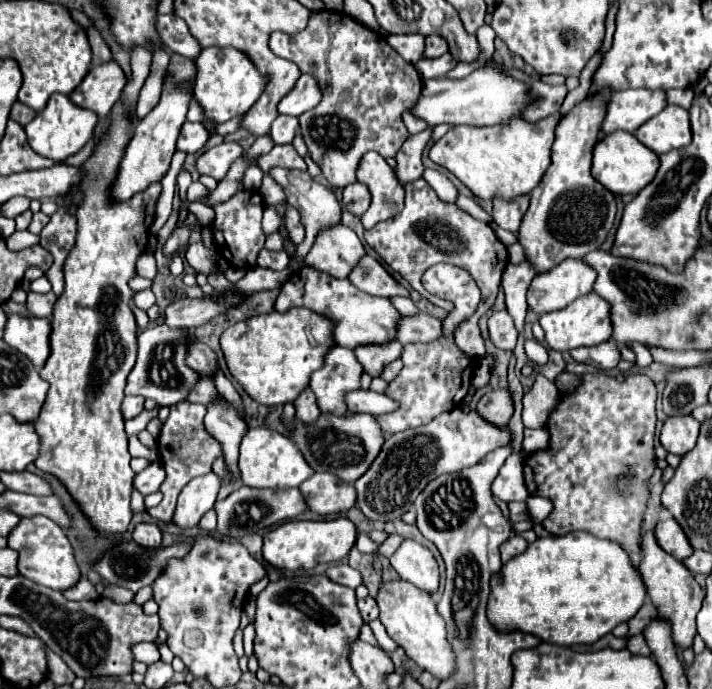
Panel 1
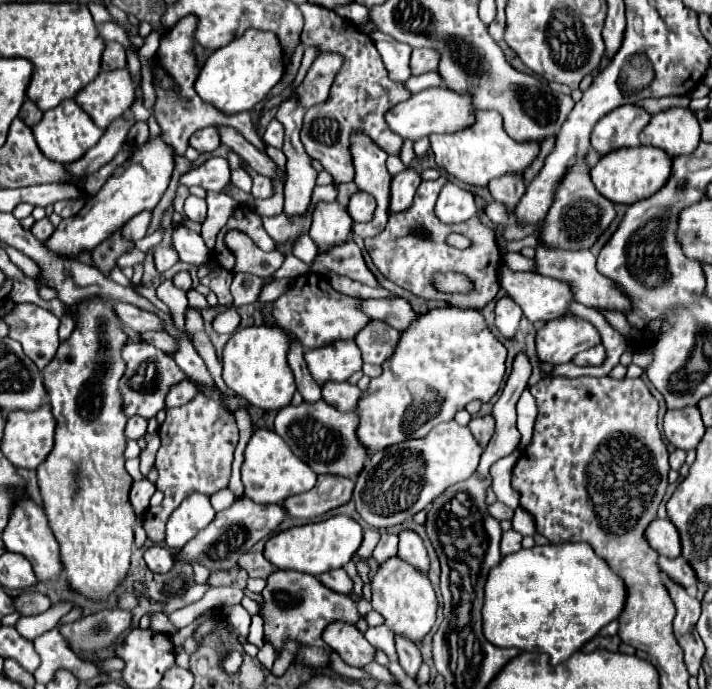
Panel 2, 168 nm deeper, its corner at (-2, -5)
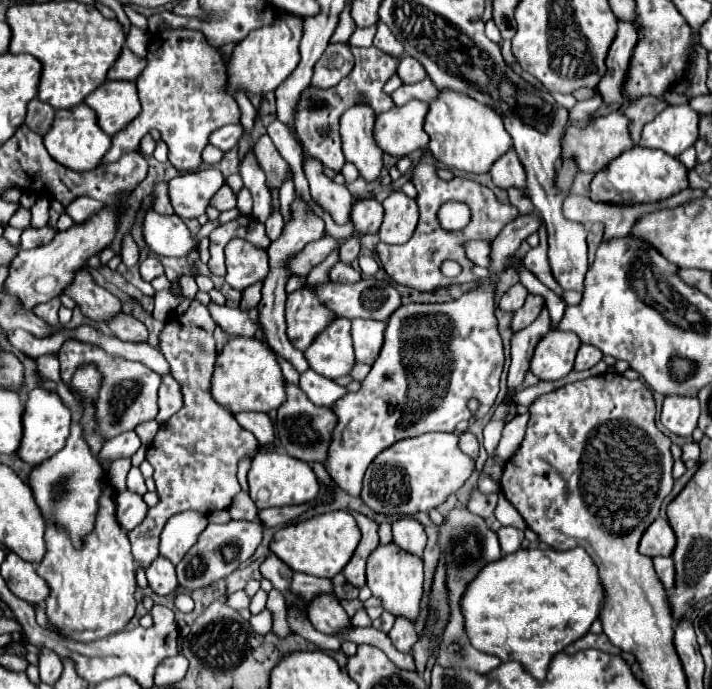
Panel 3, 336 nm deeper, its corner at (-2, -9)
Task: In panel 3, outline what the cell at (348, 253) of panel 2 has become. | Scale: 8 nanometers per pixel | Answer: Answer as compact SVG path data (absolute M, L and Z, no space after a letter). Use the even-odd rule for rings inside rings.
M347 241L341 249L339 249L339 261L345 265L351 265L359 255L359 241Z

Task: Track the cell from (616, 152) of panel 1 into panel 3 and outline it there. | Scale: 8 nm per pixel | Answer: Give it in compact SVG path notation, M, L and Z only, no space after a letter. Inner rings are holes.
M635 147L619 155L605 169L595 173L591 181L591 199L601 203L653 203L667 199L687 187L687 169L671 155L655 149Z

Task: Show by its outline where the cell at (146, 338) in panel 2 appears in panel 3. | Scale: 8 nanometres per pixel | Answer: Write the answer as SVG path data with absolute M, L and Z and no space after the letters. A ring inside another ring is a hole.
M121 313L117 319L109 321L109 327L115 333L115 337L119 337L121 341L133 341L133 343L147 341L147 327L131 315Z

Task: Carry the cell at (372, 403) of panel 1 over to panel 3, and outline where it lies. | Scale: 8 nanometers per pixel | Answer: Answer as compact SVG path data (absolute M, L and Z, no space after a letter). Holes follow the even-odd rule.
M307 369L307 373L301 375L299 387L319 407L333 407L341 397L347 395L345 387L337 385L331 379L325 379L323 375L315 373L313 369Z

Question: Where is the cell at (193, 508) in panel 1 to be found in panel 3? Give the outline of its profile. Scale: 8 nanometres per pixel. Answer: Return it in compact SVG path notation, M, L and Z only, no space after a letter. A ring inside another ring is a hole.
M193 509L173 515L161 533L159 553L167 557L173 565L177 565L183 555L195 545L207 523L209 521L205 513L197 513Z

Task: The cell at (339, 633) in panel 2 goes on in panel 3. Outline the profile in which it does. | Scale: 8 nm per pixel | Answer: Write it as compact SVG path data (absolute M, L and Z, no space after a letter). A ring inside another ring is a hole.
M335 595L315 597L307 611L309 611L307 615L309 615L309 621L313 623L313 627L325 635L341 637L345 631L353 629L349 615L345 613L345 609L341 607L341 603L337 601Z

